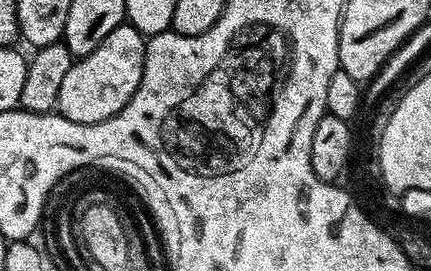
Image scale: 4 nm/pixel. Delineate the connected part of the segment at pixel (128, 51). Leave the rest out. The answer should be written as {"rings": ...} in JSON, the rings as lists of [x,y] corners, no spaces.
{"rings":[[[130,23],[119,24],[90,54],[73,59],[66,79],[62,82],[62,90],[58,90],[58,102],[55,111],[65,116],[70,122],[79,124],[97,124],[117,116],[134,98],[138,86],[142,82],[142,66],[144,65],[144,45],[146,37]]]}

